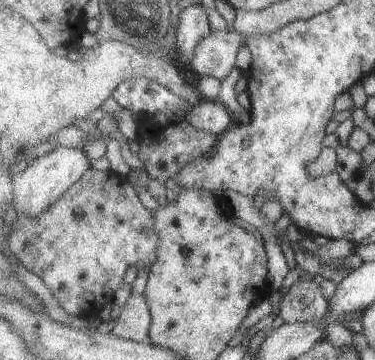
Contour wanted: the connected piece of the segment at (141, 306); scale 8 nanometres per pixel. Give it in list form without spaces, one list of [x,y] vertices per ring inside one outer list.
[[[143,293],[131,295],[121,307],[119,318],[111,325],[110,331],[116,336],[136,342],[149,342],[151,308]]]

